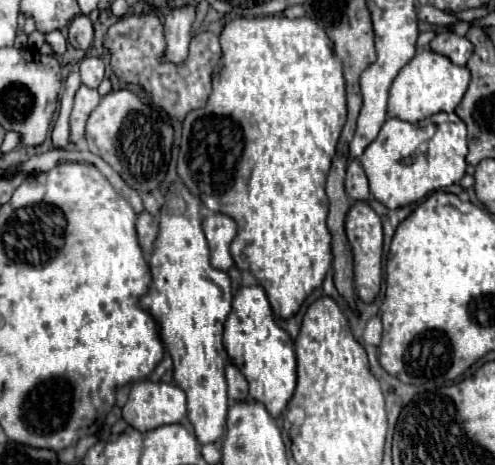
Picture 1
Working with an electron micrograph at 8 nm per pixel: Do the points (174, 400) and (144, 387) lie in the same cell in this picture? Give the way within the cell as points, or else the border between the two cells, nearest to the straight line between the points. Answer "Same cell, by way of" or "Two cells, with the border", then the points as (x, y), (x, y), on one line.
Same cell, by way of (177, 404), (160, 404), (156, 390)

